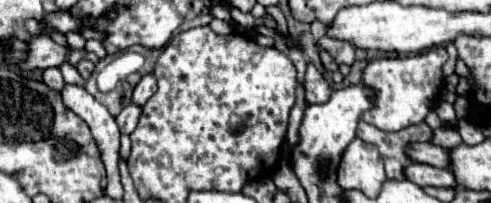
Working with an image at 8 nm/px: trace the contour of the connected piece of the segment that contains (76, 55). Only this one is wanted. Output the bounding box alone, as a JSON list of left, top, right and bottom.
[69,49,100,67]

